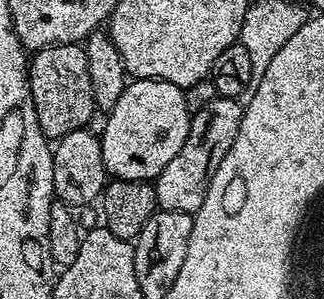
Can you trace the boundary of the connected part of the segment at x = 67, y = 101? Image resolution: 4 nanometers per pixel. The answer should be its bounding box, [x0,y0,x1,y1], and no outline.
[28,44,96,139]

